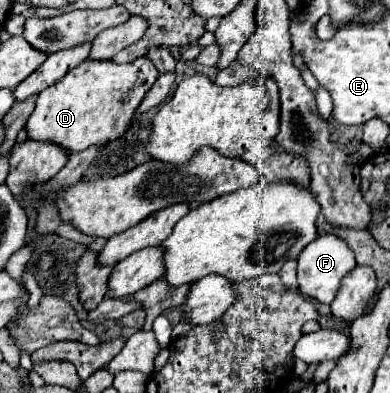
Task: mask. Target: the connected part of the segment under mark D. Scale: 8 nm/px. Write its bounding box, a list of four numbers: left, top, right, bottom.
[25,58,157,154]

